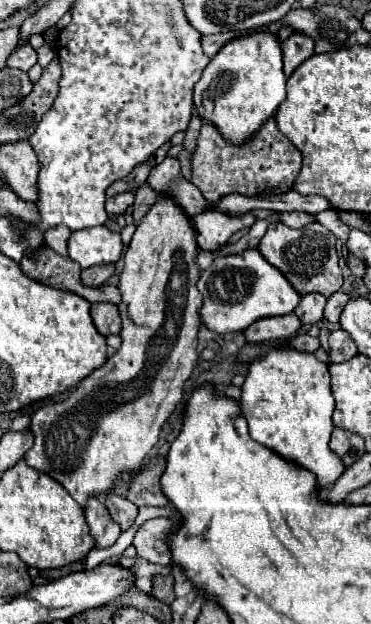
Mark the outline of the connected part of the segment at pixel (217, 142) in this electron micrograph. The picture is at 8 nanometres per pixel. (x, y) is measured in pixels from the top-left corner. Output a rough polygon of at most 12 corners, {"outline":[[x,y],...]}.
{"outline":[[270,118],[230,146],[202,124],[190,180],[208,206],[292,190],[302,156]]}

